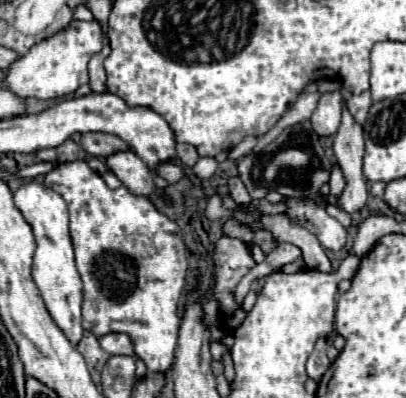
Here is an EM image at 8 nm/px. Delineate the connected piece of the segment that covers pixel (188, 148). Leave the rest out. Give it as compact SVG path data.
M179 143L179 145L177 145L177 157L179 157L181 163L187 165L187 167L193 167L193 165L197 163L197 159L199 159L197 149L195 149L193 145L185 145L185 143Z

